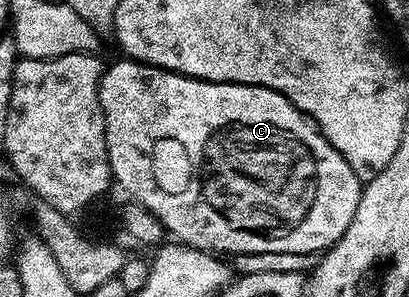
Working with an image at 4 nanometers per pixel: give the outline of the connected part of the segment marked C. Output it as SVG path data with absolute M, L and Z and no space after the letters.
M121 58L121 63L108 63L104 76L100 78L100 104L104 114L106 133L106 153L112 170L112 178L128 195L133 195L139 206L156 216L173 240L185 247L193 247L209 253L229 251L232 257L246 253L320 253L333 246L342 237L358 209L362 180L350 169L350 165L326 141L320 128L299 111L285 95L269 87L251 87L245 83L208 83L205 79L192 79L189 75L179 75L177 71L166 71L162 67L152 67L148 63L138 63L134 59Z

